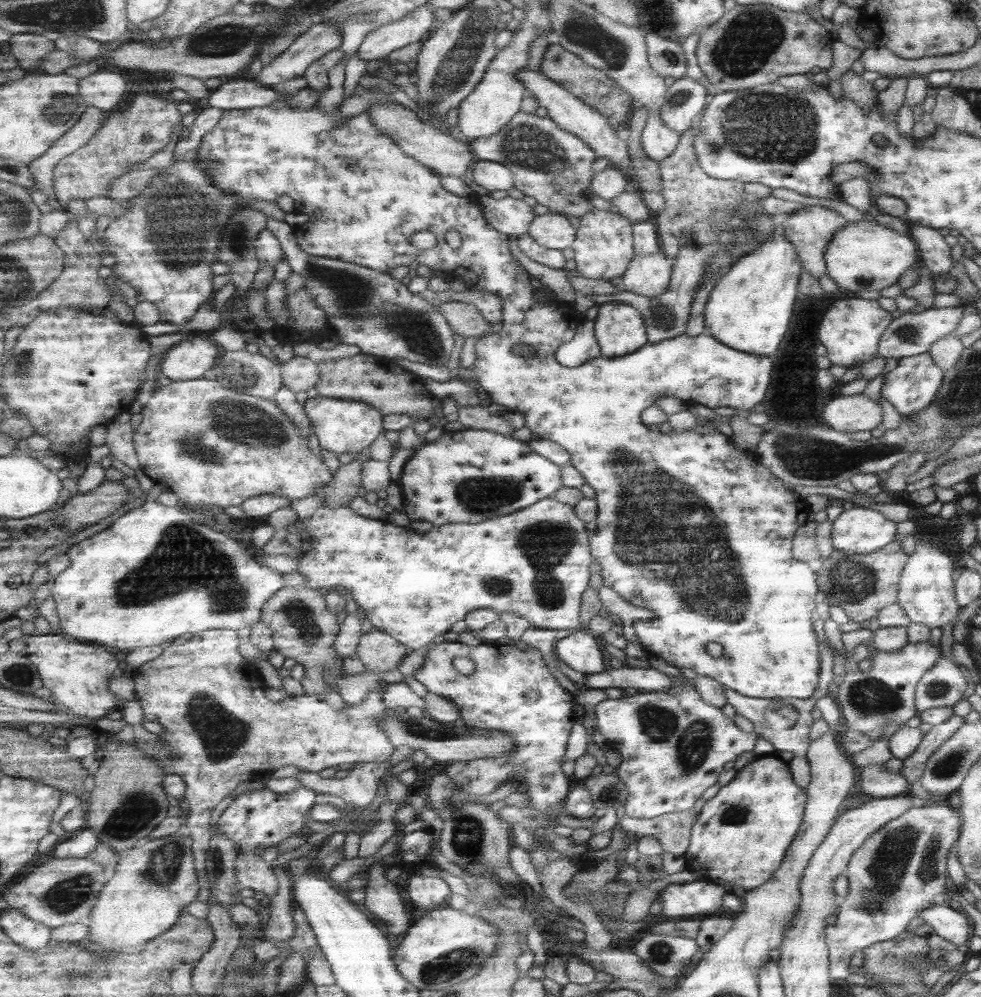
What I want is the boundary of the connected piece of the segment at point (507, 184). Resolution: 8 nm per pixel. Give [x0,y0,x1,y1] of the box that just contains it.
[472,161,513,192]

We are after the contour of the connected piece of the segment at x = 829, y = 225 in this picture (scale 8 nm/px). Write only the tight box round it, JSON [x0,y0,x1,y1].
[779,204,848,279]

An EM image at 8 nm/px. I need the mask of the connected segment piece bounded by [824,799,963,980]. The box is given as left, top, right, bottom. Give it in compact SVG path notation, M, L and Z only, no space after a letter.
M935 799L924 806L912 806L898 818L883 824L854 852L847 866L848 894L838 900L836 922L828 925L824 933L830 978L846 980L852 972L850 960L854 952L861 951L874 943L895 939L899 934L904 933L908 923L923 910L933 904L948 902L951 896L950 890L954 887L946 871L946 864L948 864L950 848L955 846L958 840L962 821L960 811L951 807L947 799Z

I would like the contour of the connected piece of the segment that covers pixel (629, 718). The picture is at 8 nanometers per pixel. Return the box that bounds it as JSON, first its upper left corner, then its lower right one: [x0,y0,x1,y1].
[595,656,759,819]

